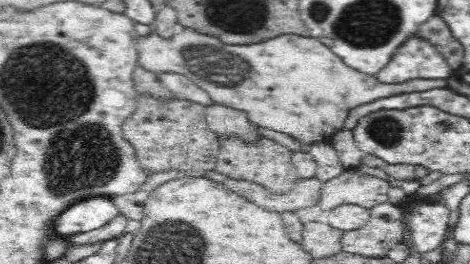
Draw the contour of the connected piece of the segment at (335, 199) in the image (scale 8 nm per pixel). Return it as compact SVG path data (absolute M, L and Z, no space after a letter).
M344 169L321 185L317 205L326 211L344 204L370 209L388 202L390 186L390 182L365 174L360 169Z

